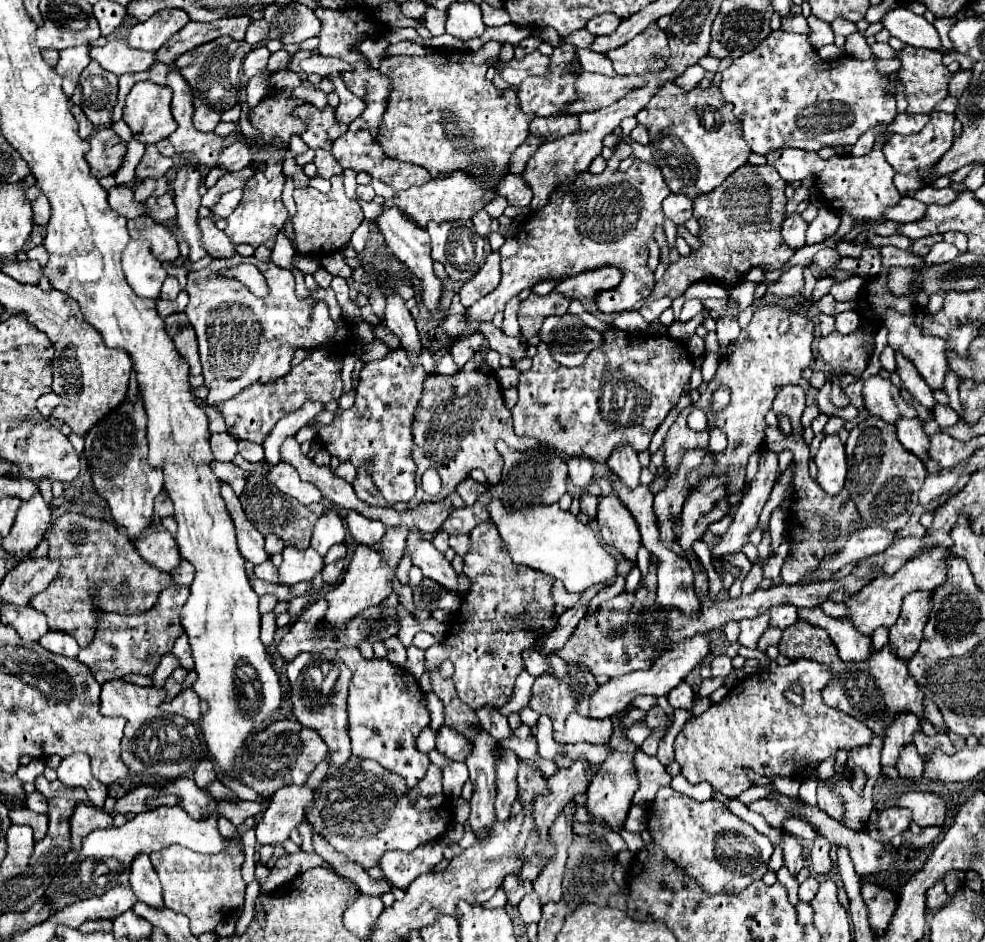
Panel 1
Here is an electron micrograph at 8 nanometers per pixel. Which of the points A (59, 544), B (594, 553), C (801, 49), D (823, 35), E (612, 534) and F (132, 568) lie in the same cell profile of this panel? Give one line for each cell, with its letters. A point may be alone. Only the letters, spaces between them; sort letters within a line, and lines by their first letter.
A F
B
C
D
E

